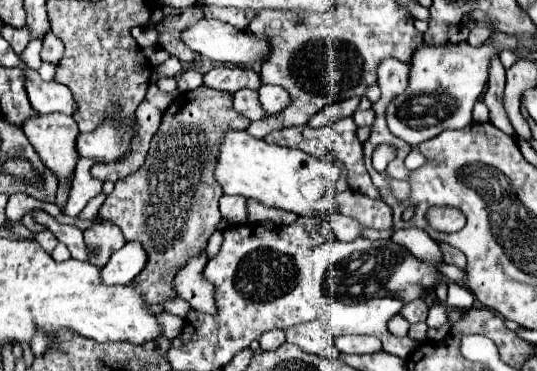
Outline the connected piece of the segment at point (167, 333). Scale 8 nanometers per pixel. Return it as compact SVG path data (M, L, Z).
M167 312L159 314L159 320L163 320L163 336L169 338L169 340L173 340L175 336L179 336L179 332L185 326L185 320L183 318L179 318L175 314L167 314Z

